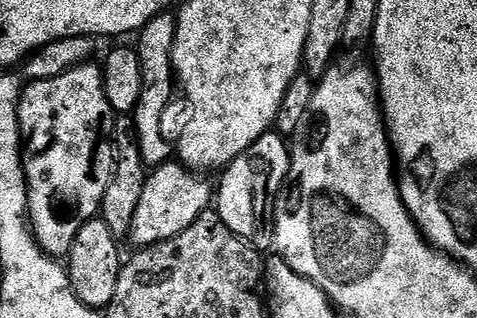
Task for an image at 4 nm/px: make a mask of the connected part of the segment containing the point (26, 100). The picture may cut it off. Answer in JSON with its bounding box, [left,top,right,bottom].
[18,62,116,258]

